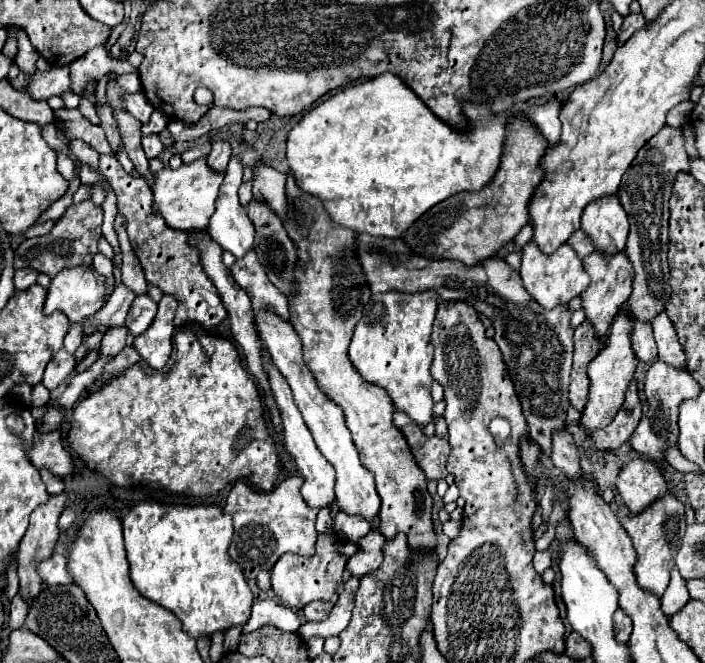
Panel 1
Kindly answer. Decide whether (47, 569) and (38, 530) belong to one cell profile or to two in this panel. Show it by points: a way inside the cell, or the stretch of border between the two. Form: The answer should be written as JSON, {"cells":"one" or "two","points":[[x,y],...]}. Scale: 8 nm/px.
{"cells":"two","points":[[44,584],[43,580],[41,579],[41,576],[37,573],[37,561],[49,558],[53,553]]}

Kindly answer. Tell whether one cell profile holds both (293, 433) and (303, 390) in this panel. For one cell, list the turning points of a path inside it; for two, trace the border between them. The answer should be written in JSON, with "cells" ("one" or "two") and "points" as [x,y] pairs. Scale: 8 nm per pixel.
{"cells":"two","points":[[274,364],[290,385],[294,402],[302,413],[304,422],[308,430],[310,430],[318,450],[320,450],[325,458]]}

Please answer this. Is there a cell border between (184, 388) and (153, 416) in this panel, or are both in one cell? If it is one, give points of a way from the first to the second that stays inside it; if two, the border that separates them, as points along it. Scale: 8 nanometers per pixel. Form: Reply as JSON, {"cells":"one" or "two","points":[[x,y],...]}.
{"cells":"one","points":[[171,404]]}

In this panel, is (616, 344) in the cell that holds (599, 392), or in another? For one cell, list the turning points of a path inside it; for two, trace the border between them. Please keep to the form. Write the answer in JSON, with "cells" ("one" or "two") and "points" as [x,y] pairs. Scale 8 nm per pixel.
{"cells":"one","points":[[603,368]]}

